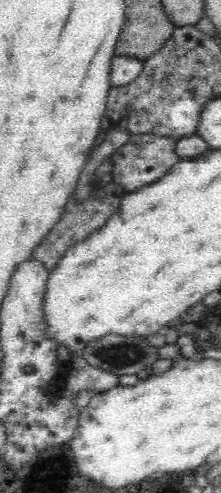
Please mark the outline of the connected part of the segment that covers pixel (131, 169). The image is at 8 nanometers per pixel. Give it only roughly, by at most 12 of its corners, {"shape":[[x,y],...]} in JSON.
{"shape":[[130,135],[114,150],[111,181],[126,193],[180,160],[174,141]]}

